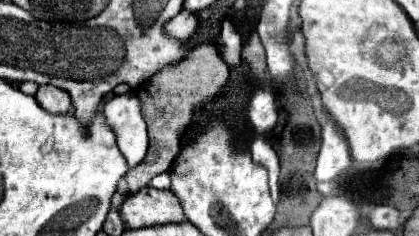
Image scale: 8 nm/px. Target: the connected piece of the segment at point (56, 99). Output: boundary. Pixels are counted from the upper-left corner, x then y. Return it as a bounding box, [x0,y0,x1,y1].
[36,84,72,114]

